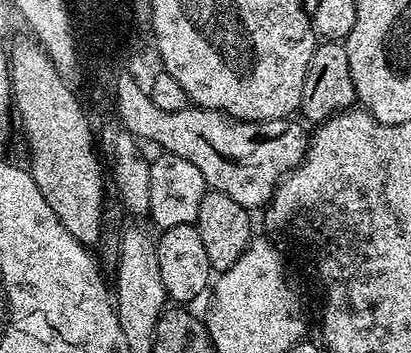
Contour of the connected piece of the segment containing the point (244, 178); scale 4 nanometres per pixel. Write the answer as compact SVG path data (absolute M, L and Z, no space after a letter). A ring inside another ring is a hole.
M127 78L121 79L119 104L116 116L121 119L120 124L124 130L137 139L152 140L168 154L186 158L203 174L205 184L210 190L226 194L227 197L250 211L268 206L277 186L286 175L292 174L300 166L308 147L308 130L298 120L276 119L271 122L253 123L245 120L231 120L220 111L198 107L186 107L177 112L167 112L152 104L138 84L130 82Z

